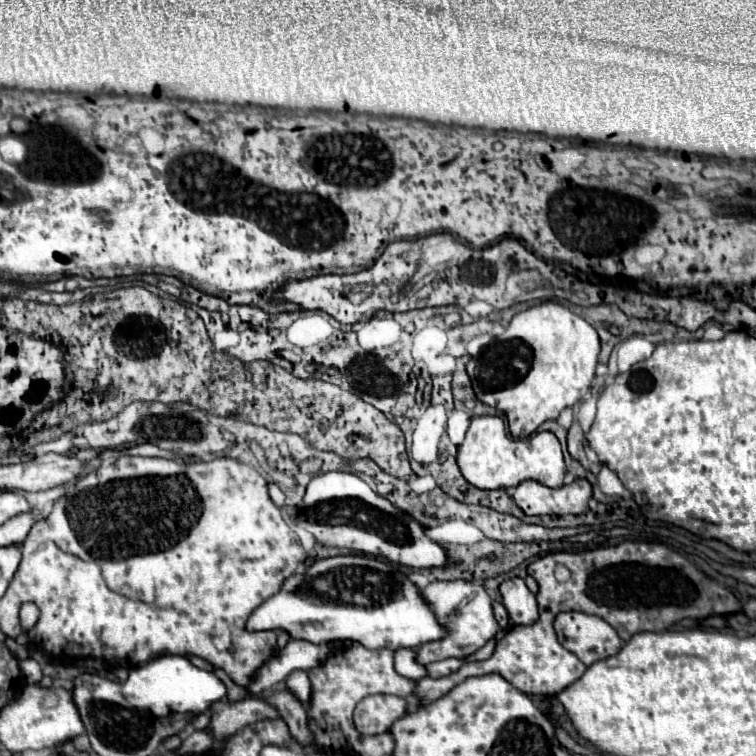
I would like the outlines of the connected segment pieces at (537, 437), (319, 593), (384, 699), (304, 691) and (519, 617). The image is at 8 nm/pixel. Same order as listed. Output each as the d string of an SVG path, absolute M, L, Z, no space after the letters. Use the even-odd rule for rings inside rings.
M476 416L470 422L464 442L458 446L458 466L462 476L480 490L500 490L518 486L524 480L536 480L548 488L564 486L564 458L552 432L536 432L530 438L514 440L504 420L498 416Z
M360 554L316 560L306 574L288 576L282 588L250 614L246 630L284 630L294 640L314 644L352 640L366 648L388 650L416 648L444 636L432 608L402 572L374 556Z
M366 696L354 710L354 726L364 736L382 734L404 714L408 714L408 704L400 696Z
M292 672L286 682L284 682L286 688L290 688L290 692L294 692L294 696L298 696L298 700L302 702L302 706L308 710L308 702L310 702L310 682L308 682L308 676L306 672Z
M510 578L502 582L500 594L512 624L534 624L538 620L536 596L526 588L522 578Z

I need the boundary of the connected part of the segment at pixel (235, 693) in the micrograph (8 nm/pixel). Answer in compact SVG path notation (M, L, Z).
M216 668L214 674L226 684L226 688L228 688L228 698L230 698L230 700L242 700L242 698L246 696L246 692L244 692L242 688L238 688L238 686L236 686L236 684L234 684L234 682L232 682L220 668Z

